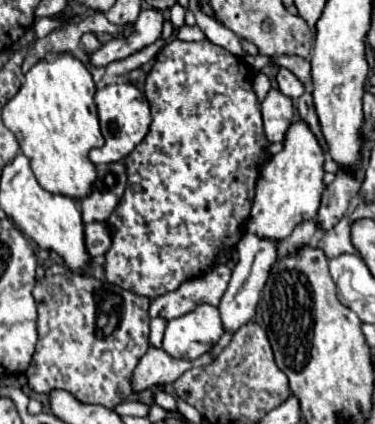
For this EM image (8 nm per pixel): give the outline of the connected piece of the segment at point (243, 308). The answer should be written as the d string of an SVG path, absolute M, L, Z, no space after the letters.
M246 232L240 242L238 242L238 262L232 270L232 278L230 278L230 284L228 284L228 290L224 292L222 296L222 302L218 306L220 310L220 316L222 316L222 324L224 324L224 330L228 332L236 332L242 324L250 322L256 314L256 306L258 306L258 300L260 300L260 292L268 280L268 272L274 264L274 260L278 258L276 254L276 244L274 240L270 238L260 238L258 234L250 234Z

